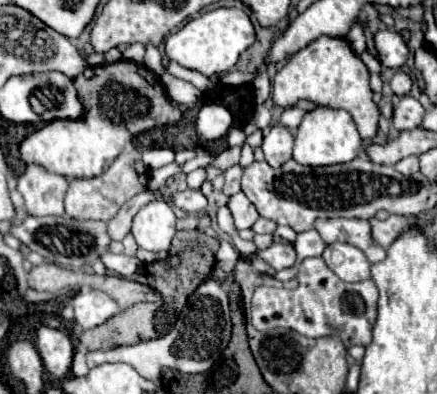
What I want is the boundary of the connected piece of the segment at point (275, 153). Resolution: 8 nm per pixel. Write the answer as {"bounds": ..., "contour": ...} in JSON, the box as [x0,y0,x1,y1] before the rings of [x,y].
{"bounds":[261,125,293,169],"contour":[[[275,125],[265,133],[261,149],[265,153],[265,161],[277,169],[291,159],[293,135],[283,125]]]}

